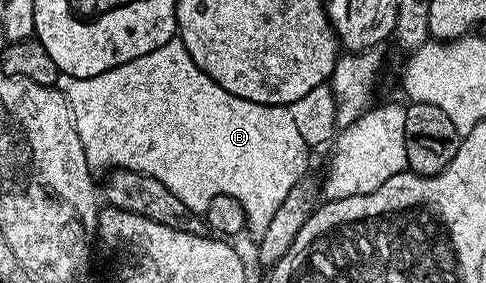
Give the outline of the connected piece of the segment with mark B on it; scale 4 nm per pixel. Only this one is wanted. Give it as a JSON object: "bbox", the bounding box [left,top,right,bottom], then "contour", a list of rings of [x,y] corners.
{"bbox":[63,37,311,237],"contour":[[[175,37],[171,41],[167,41],[167,45],[159,45],[159,49],[155,49],[143,57],[135,57],[135,61],[127,61],[107,73],[99,73],[95,77],[86,79],[69,77],[64,82],[63,94],[73,111],[79,141],[83,141],[83,153],[87,157],[90,168],[105,167],[104,169],[138,171],[147,177],[155,177],[155,181],[159,181],[164,187],[171,189],[171,193],[175,193],[175,197],[179,197],[179,201],[183,201],[183,205],[187,205],[187,209],[194,213],[203,213],[207,209],[207,205],[211,205],[211,197],[220,195],[235,197],[235,201],[239,201],[239,205],[243,205],[245,225],[248,234],[253,234],[253,237],[260,237],[263,233],[267,233],[267,225],[271,225],[271,217],[275,217],[275,209],[279,209],[279,205],[283,205],[283,197],[287,197],[287,193],[291,193],[291,189],[298,181],[306,178],[305,162],[308,161],[311,151],[303,141],[302,134],[299,133],[299,125],[295,125],[290,108],[247,101],[243,97],[235,97],[231,93],[227,93],[227,89],[223,89],[218,83],[211,81],[211,77],[207,77],[207,73],[203,73],[203,69],[199,69],[195,65],[191,53],[187,53],[180,37]]]}

